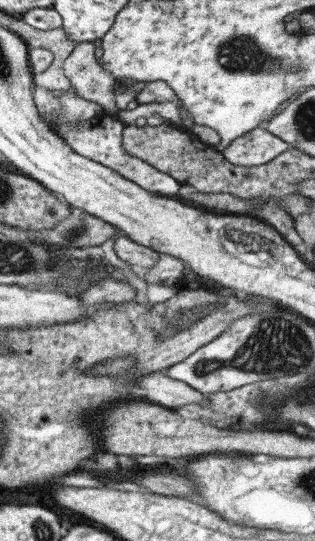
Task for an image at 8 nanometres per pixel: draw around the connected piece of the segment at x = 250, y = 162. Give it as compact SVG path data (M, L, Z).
M257 127L230 141L223 148L222 156L233 165L255 167L283 155L288 149L284 141L264 127Z

